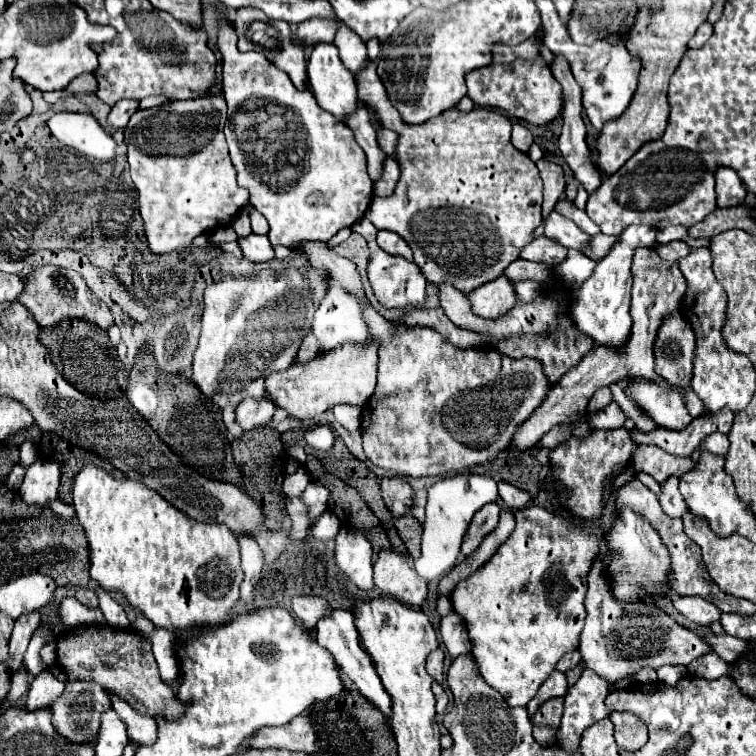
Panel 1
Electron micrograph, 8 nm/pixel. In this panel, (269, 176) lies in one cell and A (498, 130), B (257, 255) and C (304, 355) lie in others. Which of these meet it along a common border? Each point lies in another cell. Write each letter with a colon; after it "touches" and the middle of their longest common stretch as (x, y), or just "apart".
A: touches (369, 205)
B: touches (269, 240)
C: apart

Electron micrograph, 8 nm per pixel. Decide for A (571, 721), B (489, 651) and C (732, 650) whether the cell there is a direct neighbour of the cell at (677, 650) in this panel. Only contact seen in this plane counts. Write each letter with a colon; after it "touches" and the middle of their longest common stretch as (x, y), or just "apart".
A: touches (598, 674)
B: touches (584, 600)
C: touches (707, 643)

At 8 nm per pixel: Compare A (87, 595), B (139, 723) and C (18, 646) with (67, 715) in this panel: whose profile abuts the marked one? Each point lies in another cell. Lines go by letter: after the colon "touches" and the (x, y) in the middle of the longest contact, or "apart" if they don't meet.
A: apart
B: touches (110, 700)
C: apart

